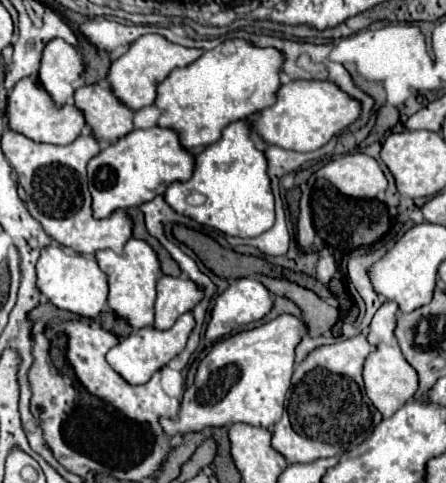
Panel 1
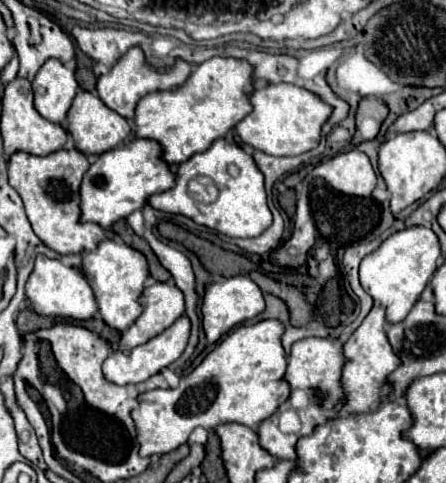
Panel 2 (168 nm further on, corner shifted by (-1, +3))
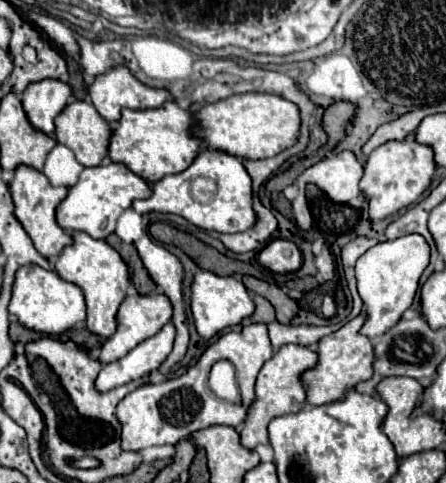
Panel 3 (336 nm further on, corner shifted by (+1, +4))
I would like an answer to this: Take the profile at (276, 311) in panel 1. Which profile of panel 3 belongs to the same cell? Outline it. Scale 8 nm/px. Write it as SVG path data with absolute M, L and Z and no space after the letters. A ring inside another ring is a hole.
M253 296L253 302L255 302L255 312L253 316L249 316L245 320L245 324L251 324L251 322L263 322L263 324L271 324L275 320L275 308L269 300L265 300L263 296Z

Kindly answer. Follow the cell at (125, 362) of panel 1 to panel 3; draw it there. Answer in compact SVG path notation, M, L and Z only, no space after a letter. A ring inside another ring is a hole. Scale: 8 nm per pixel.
M169 322L155 336L143 340L139 346L135 346L123 358L103 364L103 368L95 380L95 388L101 392L107 392L111 388L123 386L131 380L151 374L169 356L171 348L173 348L173 340L175 340L175 326Z

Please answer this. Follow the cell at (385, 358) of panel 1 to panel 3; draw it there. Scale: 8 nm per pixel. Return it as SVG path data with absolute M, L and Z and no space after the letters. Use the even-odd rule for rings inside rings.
M361 312L357 318L349 320L341 330L335 334L329 334L321 338L317 354L319 354L319 364L313 370L307 370L303 374L303 382L307 388L307 404L311 406L323 406L331 402L339 402L345 398L349 390L355 390L359 382L365 382L373 376L373 362L375 362L375 352L373 344L367 336L363 336L359 330L365 324L367 314Z

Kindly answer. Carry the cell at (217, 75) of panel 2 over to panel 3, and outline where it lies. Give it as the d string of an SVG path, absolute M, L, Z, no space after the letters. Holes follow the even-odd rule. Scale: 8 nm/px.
M167 100L159 108L147 110L125 108L121 110L121 120L111 134L109 156L113 162L129 166L129 170L155 184L167 174L185 170L195 160L199 148L203 146L203 140L199 136L193 136L193 130L197 126L199 122L193 118L193 112L189 108L181 108L175 100Z

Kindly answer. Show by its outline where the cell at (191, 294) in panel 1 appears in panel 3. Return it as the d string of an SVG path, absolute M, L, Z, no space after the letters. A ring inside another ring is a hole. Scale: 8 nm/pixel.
M133 294L133 296L127 296L121 306L119 306L119 312L117 312L117 332L103 344L101 348L101 356L99 360L103 364L107 362L113 362L121 356L125 356L129 350L133 350L139 342L155 336L173 316L173 304L171 300L165 296L165 294Z

